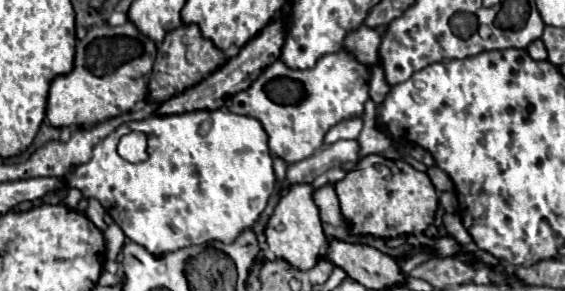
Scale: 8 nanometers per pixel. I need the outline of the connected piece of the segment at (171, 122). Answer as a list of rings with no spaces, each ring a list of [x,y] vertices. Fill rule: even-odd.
[[[198,110],[172,116],[150,116],[140,122],[134,120],[122,124],[114,134],[106,136],[98,144],[90,162],[78,166],[74,174],[66,174],[66,182],[68,186],[78,188],[86,200],[100,200],[104,210],[110,212],[112,220],[122,228],[126,238],[144,246],[150,254],[156,256],[214,240],[232,244],[244,230],[252,228],[276,190],[268,136],[262,124],[256,118],[232,114],[228,110]],[[132,130],[140,130],[148,138],[148,160],[138,164],[126,162],[116,152],[118,140]]]

